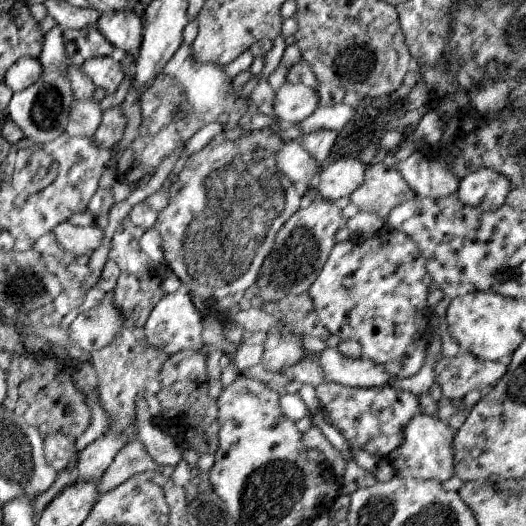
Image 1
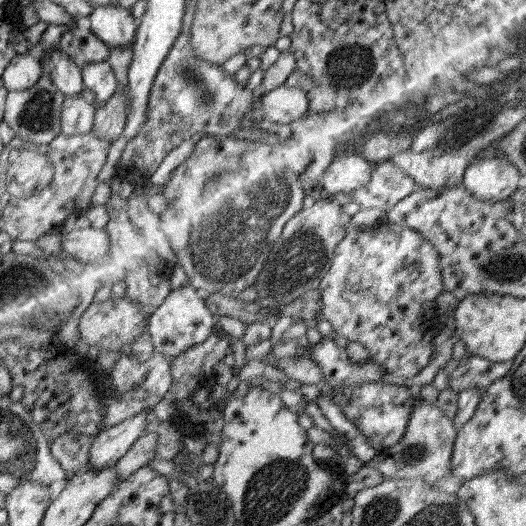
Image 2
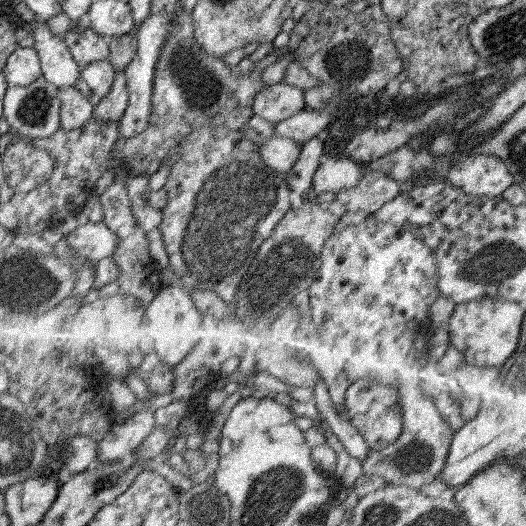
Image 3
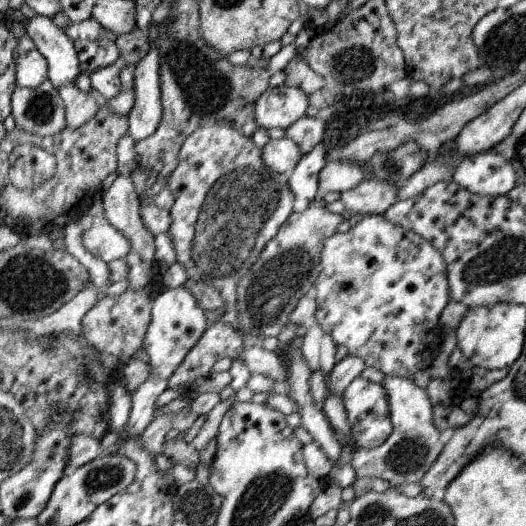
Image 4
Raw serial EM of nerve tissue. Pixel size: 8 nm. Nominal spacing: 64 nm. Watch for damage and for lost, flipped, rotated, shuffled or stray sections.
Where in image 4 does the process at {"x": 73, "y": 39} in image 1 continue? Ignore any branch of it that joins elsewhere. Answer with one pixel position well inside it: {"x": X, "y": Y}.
{"x": 93, "y": 54}

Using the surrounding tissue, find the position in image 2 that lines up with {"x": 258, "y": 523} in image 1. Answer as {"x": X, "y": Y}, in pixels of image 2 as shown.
{"x": 263, "y": 520}

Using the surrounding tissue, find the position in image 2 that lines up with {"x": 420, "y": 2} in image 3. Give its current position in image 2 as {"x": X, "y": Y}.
{"x": 421, "y": 6}

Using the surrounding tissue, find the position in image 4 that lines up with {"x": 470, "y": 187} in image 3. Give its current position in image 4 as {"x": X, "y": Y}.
{"x": 476, "y": 188}

